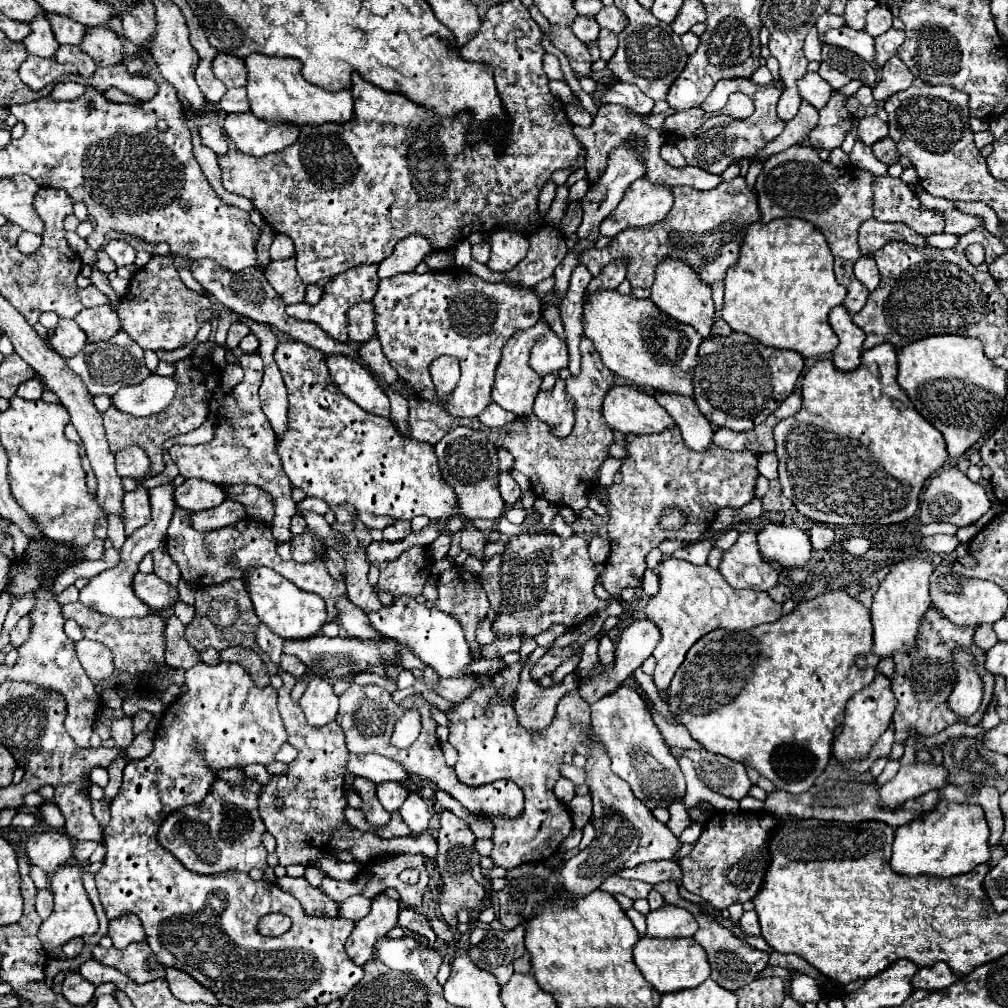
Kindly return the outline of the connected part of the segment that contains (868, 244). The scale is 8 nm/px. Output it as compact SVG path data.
M871 218L863 222L859 228L859 250L863 256L873 256L881 246L893 240L901 240L913 246L927 246L925 236L913 232L905 224L887 224Z

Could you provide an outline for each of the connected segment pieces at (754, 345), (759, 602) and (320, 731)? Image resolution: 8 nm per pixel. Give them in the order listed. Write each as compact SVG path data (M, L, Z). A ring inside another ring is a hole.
M733 332L731 336L717 336L701 342L699 356L697 356L697 366L695 366L695 378L693 378L693 388L695 388L695 402L699 410L717 426L731 428L735 432L745 432L755 426L759 426L779 404L785 400L799 378L803 370L803 358L793 352L793 350L777 350L763 346L755 338L747 334L737 334Z
M671 556L659 564L659 592L647 602L645 612L647 618L653 620L661 630L661 642L653 652L657 658L657 668L653 674L657 690L669 688L671 678L681 666L691 644L707 632L715 628L749 630L759 624L775 622L783 614L781 604L771 600L767 592L735 590L727 584L717 568L711 568L709 564L695 566Z
M279 668L279 676L283 678L283 686L279 688L279 712L289 734L287 742L295 746L299 754L289 764L285 774L275 776L269 784L263 786L259 796L259 812L267 826L267 832L273 834L277 840L275 852L281 866L317 866L319 856L331 854L331 838L335 828L347 824L343 776L347 772L345 762L349 760L349 752L345 748L343 730L337 722L321 728L313 728L311 724L307 724L299 704L293 702L289 696L297 680L289 676L283 668ZM277 802L281 802L281 806L277 806Z

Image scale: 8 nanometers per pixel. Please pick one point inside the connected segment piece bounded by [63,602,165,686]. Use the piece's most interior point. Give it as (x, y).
(137, 644)

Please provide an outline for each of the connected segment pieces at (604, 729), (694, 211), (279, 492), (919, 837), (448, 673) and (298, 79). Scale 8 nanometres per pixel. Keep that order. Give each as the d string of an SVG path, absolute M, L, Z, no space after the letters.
M623 686L617 688L613 696L603 696L597 700L597 704L591 706L591 730L593 740L601 744L611 758L611 770L631 786L633 794L643 800L649 810L657 806L667 808L673 800L683 798L683 772L677 760L669 754L669 746L655 726L647 702L637 690Z
M735 176L731 182L705 192L697 192L695 188L673 188L673 196L673 208L665 220L645 228L629 228L619 232L607 248L591 248L583 252L581 262L589 272L597 276L605 264L621 258L627 262L627 280L631 282L631 288L651 288L657 264L677 256L685 260L705 284L713 286L715 282L723 282L727 268L737 262L741 240L745 238L749 224L761 218L757 192L747 186L743 176Z
M243 354L239 364L245 372L245 378L225 394L217 414L215 438L199 446L175 444L171 446L169 456L177 464L179 474L183 478L203 478L219 486L247 482L267 490L273 496L273 504L275 504L275 518L271 522L271 530L277 544L285 544L293 536L289 524L291 524L291 516L297 512L297 504L291 498L291 484L277 456L277 436L267 416L261 412L261 402L257 396L263 378L263 360L259 354Z
M939 800L933 812L925 812L903 824L895 832L891 868L905 876L959 876L967 874L981 862L989 862L989 826L983 816L983 808L977 804L953 804L949 800Z
M407 596L395 598L395 602L389 608L383 606L377 612L367 612L367 616L369 616L373 628L377 628L383 636L395 638L401 644L413 648L417 658L423 660L425 664L429 664L441 678L471 676L471 674L467 674L467 666L473 662L471 654L469 654L469 646L465 642L459 622L453 620L453 616L449 616L437 608L417 604L413 598L407 598Z
M249 54L245 58L247 68L247 96L251 112L269 122L289 122L289 124L323 124L323 122L347 122L353 118L351 90L329 92L327 88L317 88L301 76L301 62L297 58L275 58L265 54Z

